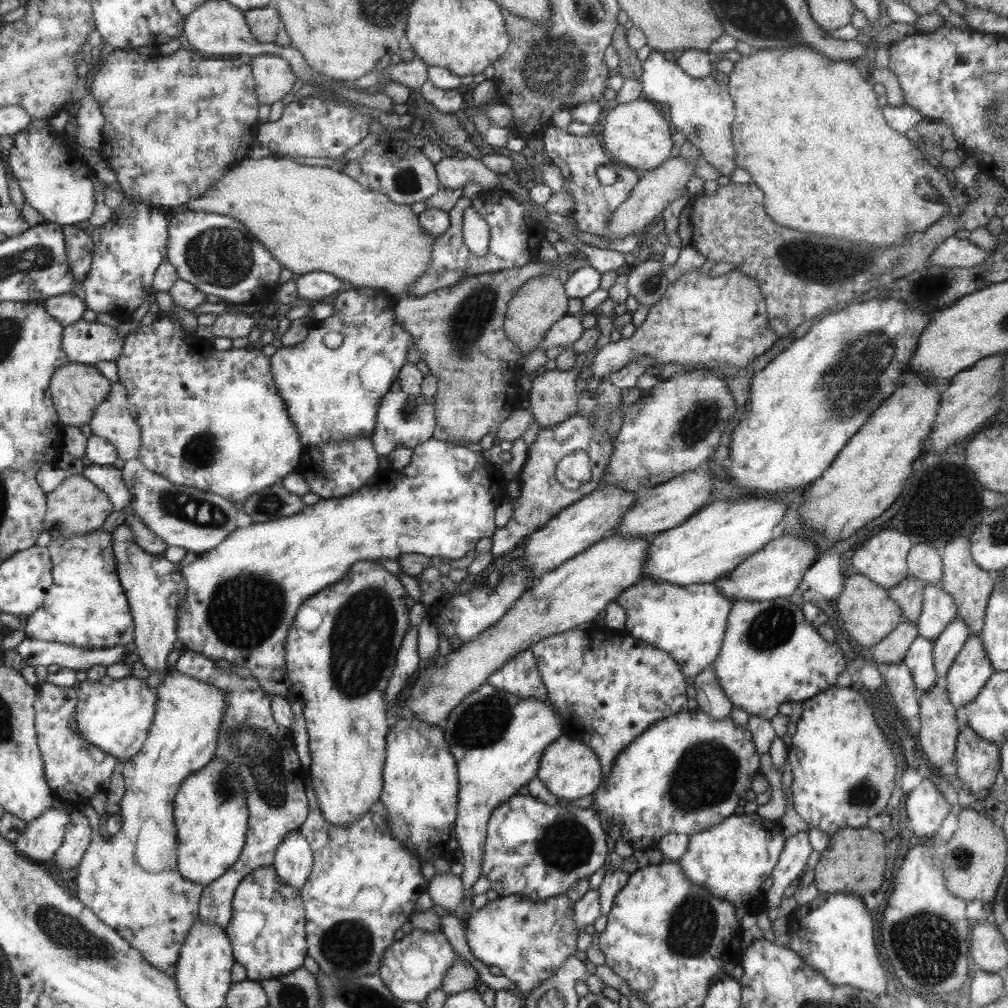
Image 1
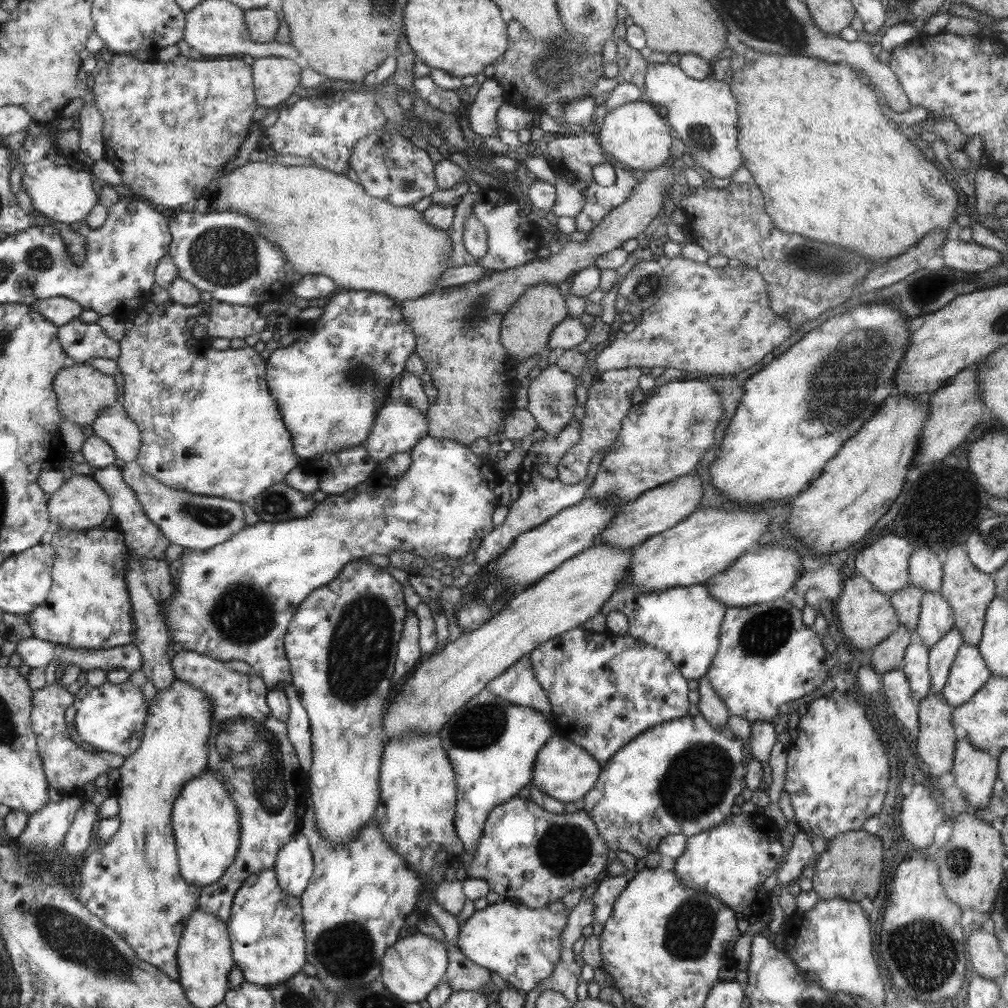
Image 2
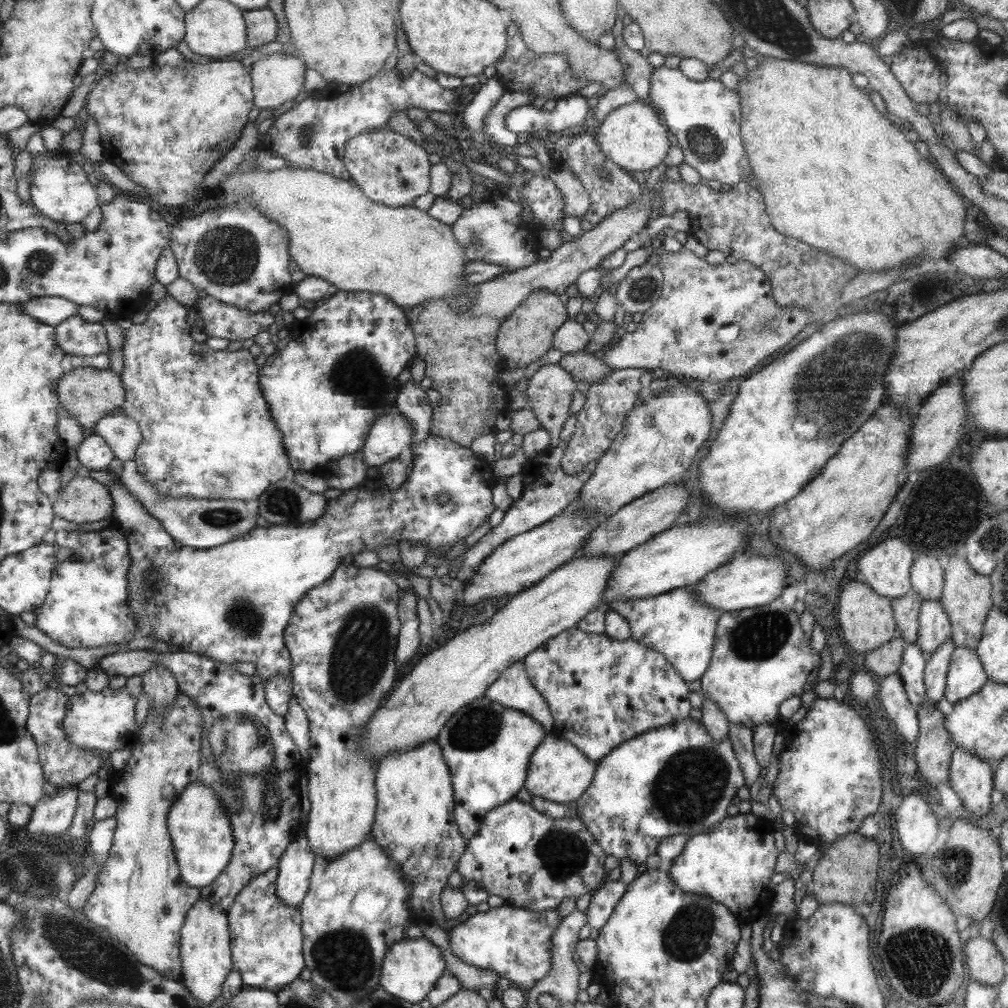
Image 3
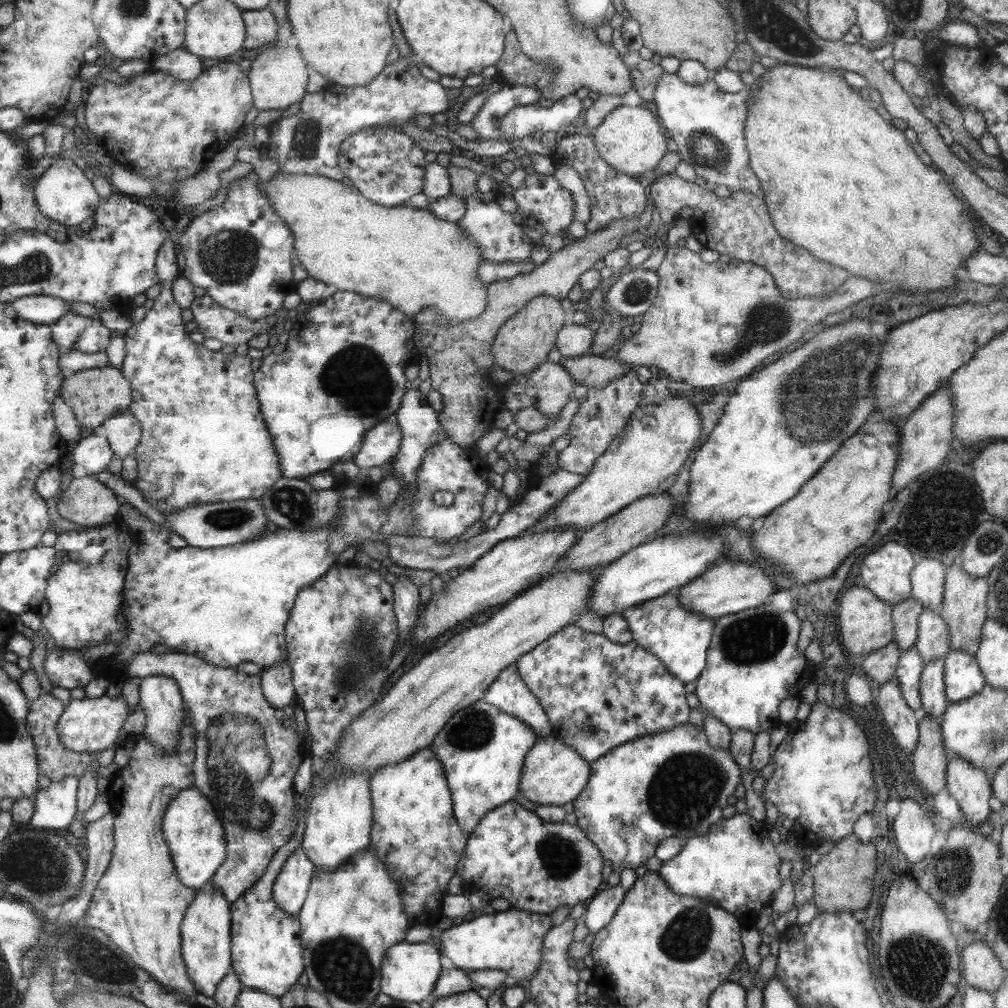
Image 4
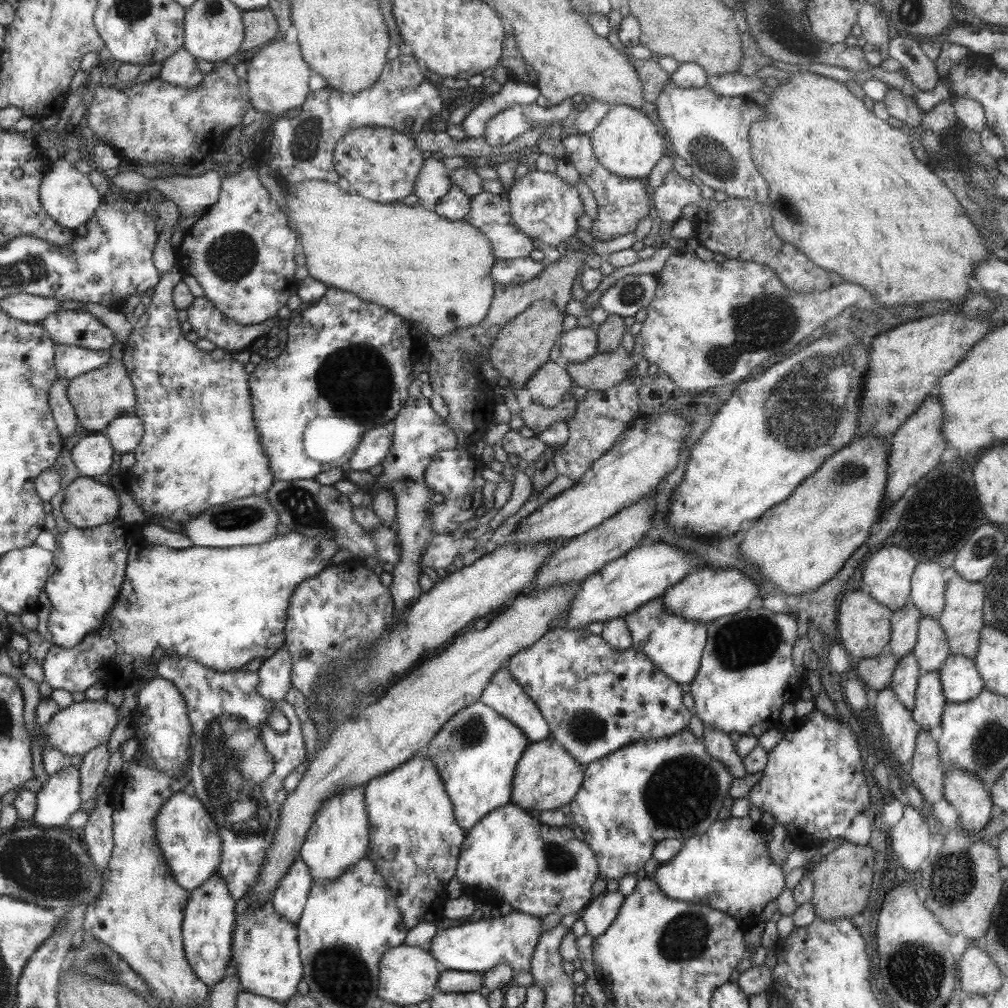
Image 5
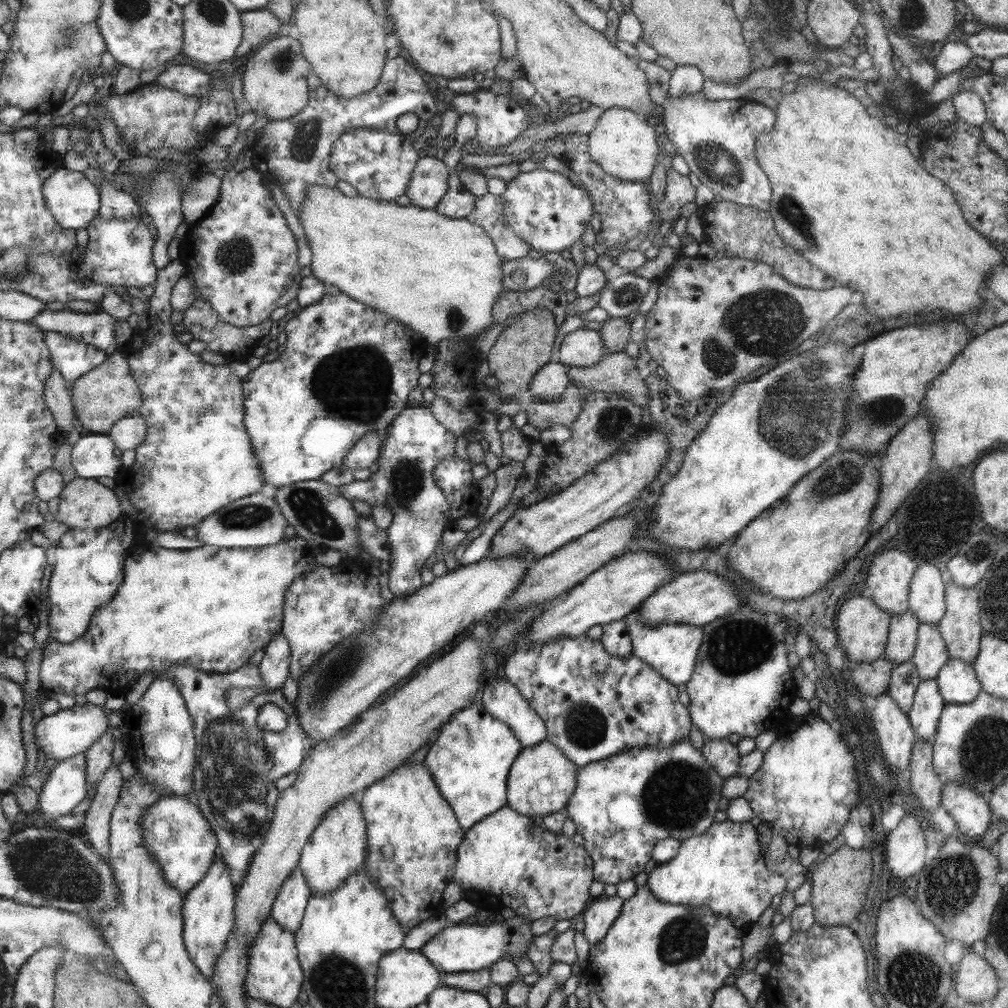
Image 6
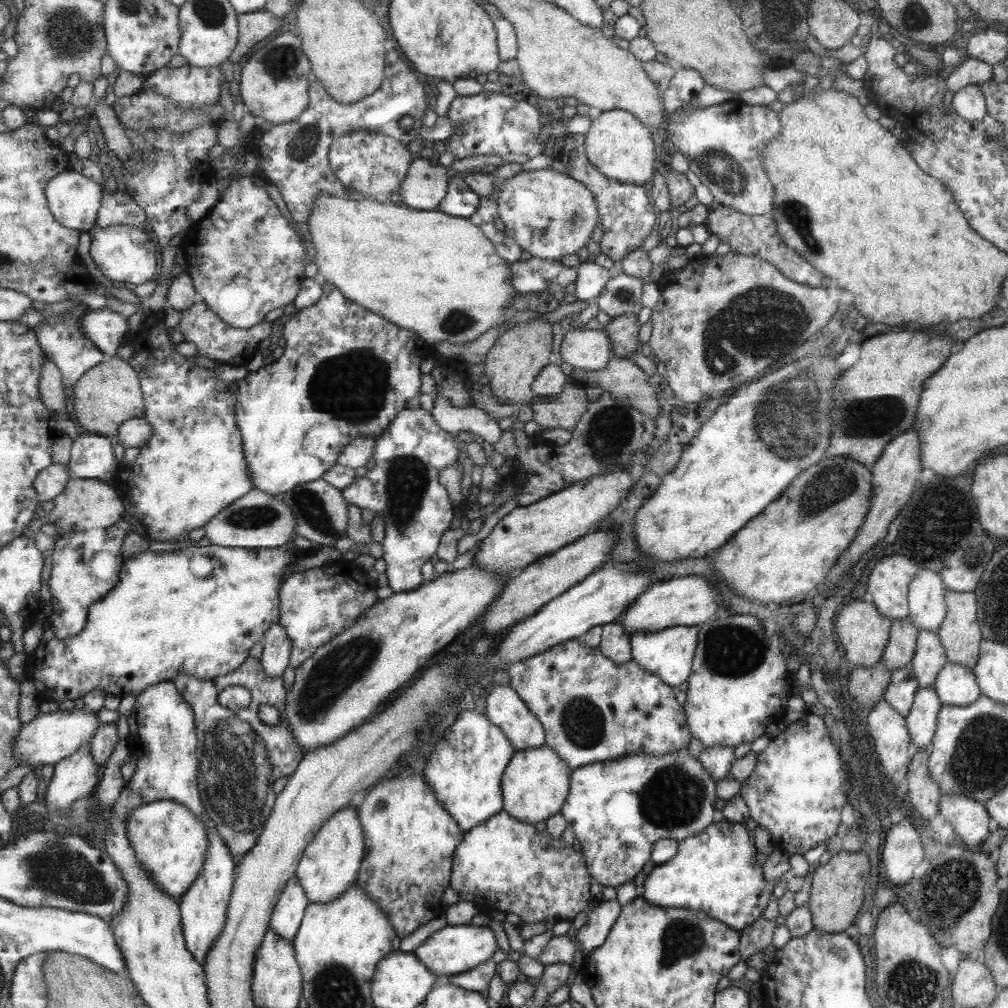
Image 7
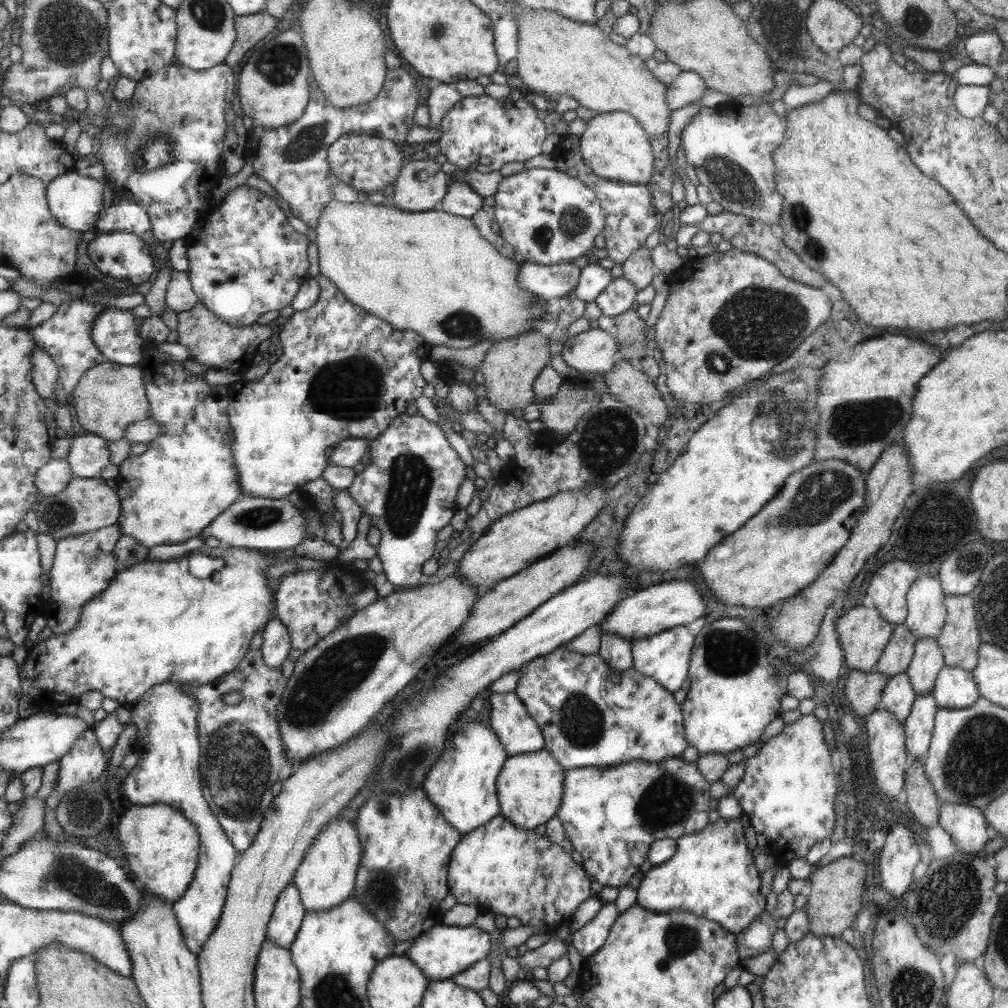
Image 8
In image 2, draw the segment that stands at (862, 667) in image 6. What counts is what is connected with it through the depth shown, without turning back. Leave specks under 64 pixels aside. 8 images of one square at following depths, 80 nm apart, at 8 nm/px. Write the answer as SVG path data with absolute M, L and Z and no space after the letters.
M899 624L895 632L871 648L869 665L880 674L899 668L907 645L914 639L915 634L911 634L906 626Z

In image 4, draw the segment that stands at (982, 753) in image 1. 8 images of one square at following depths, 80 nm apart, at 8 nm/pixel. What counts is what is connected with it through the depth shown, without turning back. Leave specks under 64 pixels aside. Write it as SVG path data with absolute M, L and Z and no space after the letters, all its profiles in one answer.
M951 757L947 764L947 790L958 803L961 821L973 828L986 822L991 812L987 804L991 787L983 769L974 767L963 757Z

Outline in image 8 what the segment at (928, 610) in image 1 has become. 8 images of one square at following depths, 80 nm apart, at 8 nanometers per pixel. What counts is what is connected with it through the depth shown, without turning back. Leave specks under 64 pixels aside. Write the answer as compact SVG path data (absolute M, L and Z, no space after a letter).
M933 637L916 639L914 653L905 670L916 696L932 692L938 672L945 666L945 656Z

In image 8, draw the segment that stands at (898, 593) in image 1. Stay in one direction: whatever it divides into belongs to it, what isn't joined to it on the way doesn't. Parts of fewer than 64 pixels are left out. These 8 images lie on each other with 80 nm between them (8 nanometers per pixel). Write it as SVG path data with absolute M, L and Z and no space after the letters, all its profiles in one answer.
M904 623L894 625L893 634L886 644L875 670L888 678L905 672L914 653L916 638L909 632Z

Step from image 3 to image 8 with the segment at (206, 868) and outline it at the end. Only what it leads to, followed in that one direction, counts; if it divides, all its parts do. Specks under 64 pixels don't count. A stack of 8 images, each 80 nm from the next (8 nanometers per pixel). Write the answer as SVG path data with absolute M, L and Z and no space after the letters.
M170 804L132 805L114 827L123 843L137 884L172 904L189 890L194 882L200 854L200 836L195 824Z

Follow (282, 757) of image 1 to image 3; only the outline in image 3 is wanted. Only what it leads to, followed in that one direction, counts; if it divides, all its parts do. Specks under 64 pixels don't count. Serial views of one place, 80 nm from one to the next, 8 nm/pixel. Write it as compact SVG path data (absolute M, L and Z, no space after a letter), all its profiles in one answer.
M120 650L101 657L95 667L105 671L107 675L127 677L142 677L155 665L164 664L173 671L180 690L195 699L202 717L202 762L199 765L198 780L207 785L222 801L227 817L230 818L234 835L234 848L230 862L225 870L213 883L201 887L199 892L202 900L213 900L214 904L226 912L234 902L239 891L262 872L275 867L279 857L299 834L301 814L299 804L299 778L301 778L301 757L295 749L293 738L287 732L286 717L271 712L266 704L266 681L257 673L243 676L235 671L230 664L212 661L210 657L199 656L197 652L177 651L171 653L156 653L150 650Z

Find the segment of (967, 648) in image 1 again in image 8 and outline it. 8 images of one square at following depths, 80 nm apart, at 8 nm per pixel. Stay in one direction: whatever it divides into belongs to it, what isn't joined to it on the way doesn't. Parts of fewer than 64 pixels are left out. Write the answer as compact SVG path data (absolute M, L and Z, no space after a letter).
M947 666L938 672L931 696L934 696L939 709L969 708L981 698L972 671Z

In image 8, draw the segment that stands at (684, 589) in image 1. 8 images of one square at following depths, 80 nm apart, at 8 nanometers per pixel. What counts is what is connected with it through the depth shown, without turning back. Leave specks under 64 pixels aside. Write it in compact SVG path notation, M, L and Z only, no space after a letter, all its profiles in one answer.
M673 627L669 630L658 632L653 636L641 637L630 642L632 652L632 667L657 681L667 692L679 690L683 680L687 678L687 666L690 666L689 654L692 654L695 643L695 628Z

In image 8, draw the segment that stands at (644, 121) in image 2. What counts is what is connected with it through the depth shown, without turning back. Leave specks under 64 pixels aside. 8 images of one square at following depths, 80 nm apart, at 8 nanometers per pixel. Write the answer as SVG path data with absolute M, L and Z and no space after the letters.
M613 111L591 117L586 122L583 134L579 136L580 150L584 161L596 175L607 178L607 180L623 180L624 183L646 185L651 182L649 178L653 174L653 154L651 154L651 148L649 148L649 142L647 142L647 136L643 129L639 121L628 112Z

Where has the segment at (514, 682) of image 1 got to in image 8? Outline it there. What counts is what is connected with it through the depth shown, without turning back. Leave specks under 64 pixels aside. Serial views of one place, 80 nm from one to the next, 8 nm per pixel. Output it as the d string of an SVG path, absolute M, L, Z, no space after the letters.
M514 692L491 694L489 706L490 728L498 736L508 757L543 749L540 728L528 716Z

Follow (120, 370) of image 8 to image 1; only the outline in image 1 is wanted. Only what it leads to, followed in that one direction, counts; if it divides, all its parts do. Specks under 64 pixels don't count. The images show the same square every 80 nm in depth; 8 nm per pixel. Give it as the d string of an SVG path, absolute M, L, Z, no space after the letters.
M70 362L59 367L50 382L50 394L59 413L59 420L64 426L85 426L90 424L97 406L99 406L111 392L111 380L95 365Z

